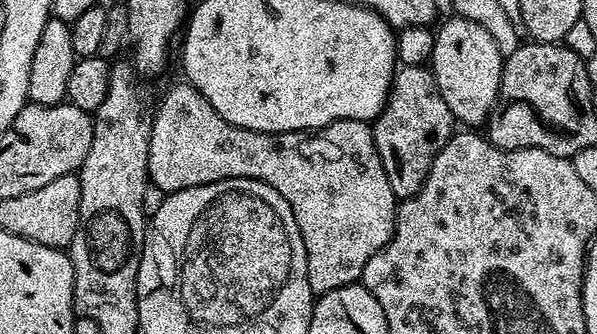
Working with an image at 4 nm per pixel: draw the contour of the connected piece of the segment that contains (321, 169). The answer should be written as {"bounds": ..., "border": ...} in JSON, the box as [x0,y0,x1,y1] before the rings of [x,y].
{"bounds":[148,80,398,295],"border":[[[180,80],[164,94],[160,115],[150,126],[148,139],[148,177],[151,185],[165,192],[210,184],[227,178],[253,178],[270,184],[290,204],[302,244],[308,257],[308,279],[313,295],[325,294],[339,286],[353,285],[362,268],[392,238],[396,223],[398,200],[386,180],[378,148],[374,144],[372,127],[367,122],[346,120],[331,122],[322,130],[267,134],[257,130],[238,128],[230,124],[187,80]]]}

